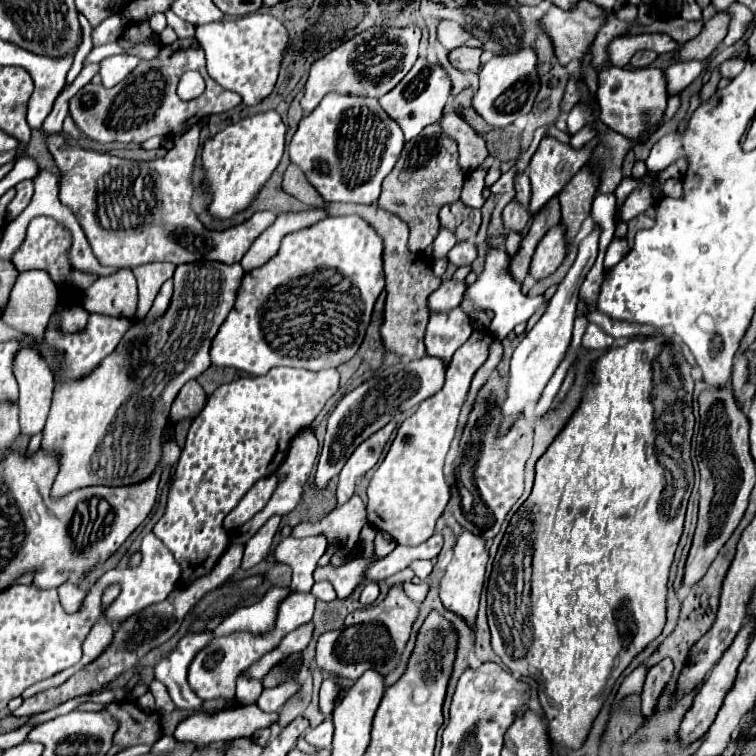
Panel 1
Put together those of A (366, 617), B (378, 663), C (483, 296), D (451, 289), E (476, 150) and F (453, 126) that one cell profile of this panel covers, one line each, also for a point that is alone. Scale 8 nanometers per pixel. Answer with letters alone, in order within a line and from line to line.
A B
C
D
E F

